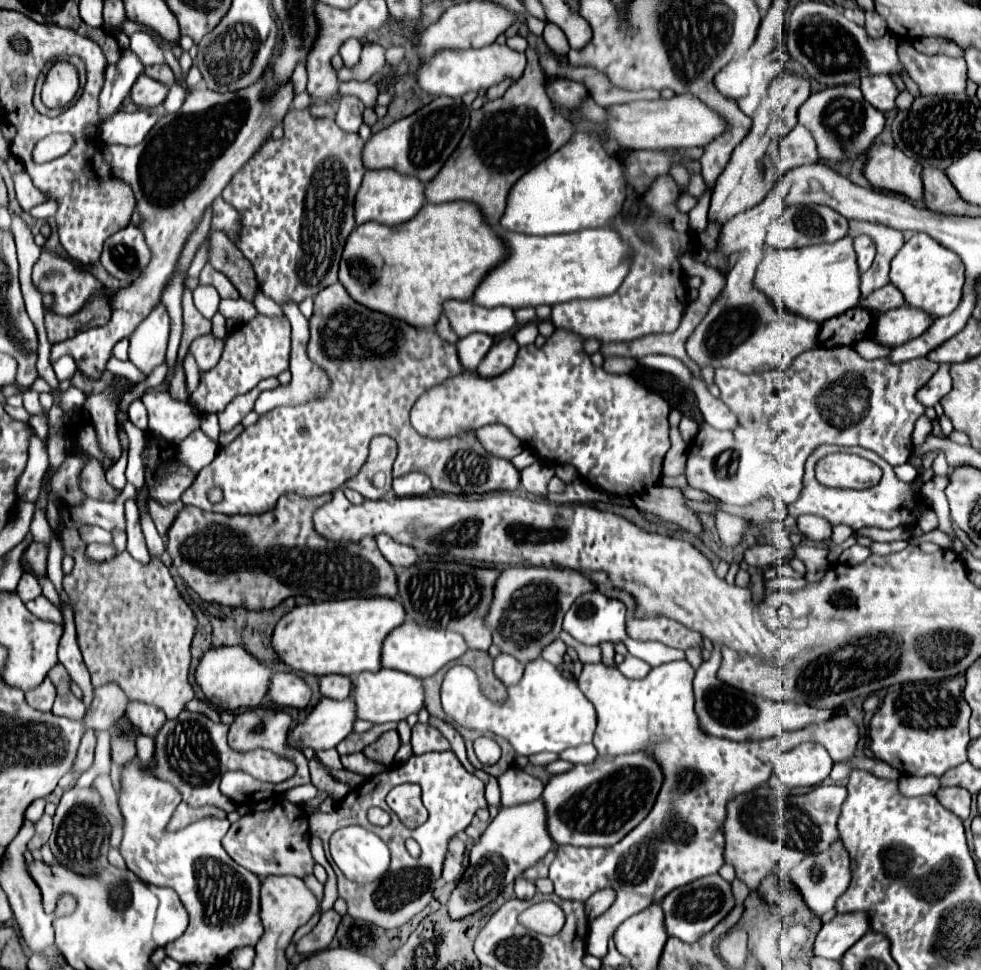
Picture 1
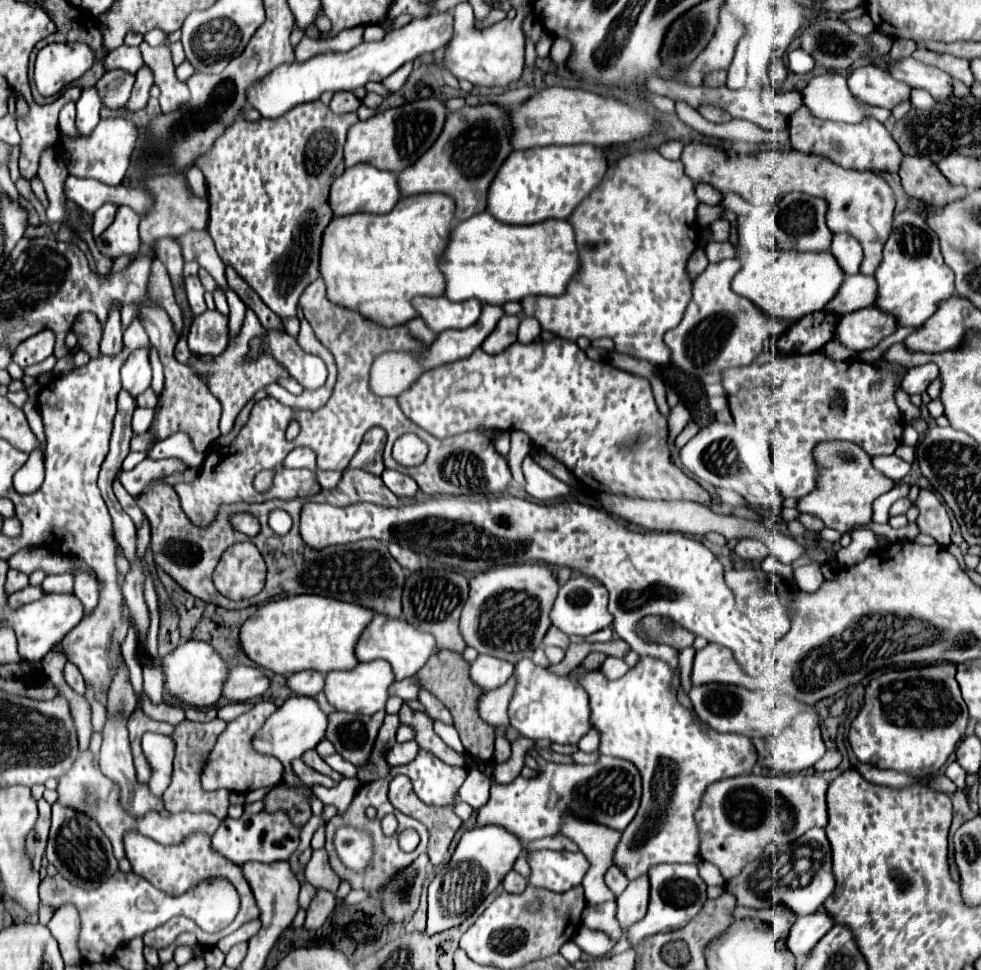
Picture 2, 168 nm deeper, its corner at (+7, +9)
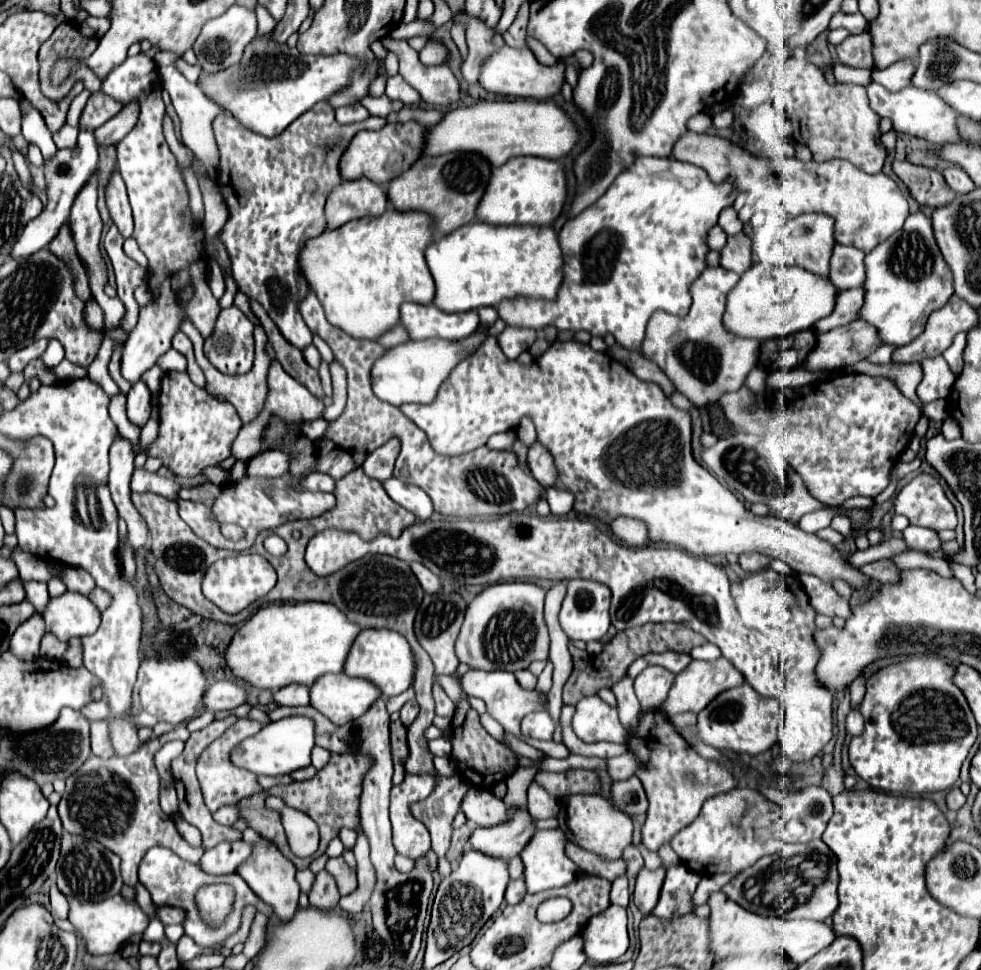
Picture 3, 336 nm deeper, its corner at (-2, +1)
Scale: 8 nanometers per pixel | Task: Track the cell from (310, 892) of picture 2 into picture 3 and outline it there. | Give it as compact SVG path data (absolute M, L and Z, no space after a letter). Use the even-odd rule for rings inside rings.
M305 869L305 871L297 871L295 878L297 883L299 883L299 887L301 887L301 891L309 893L309 889L311 889L311 885L315 881L315 875L309 869Z

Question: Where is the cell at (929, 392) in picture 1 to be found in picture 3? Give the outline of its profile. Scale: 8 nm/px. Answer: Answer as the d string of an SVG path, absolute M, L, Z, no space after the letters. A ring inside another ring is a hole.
M939 355L935 359L923 359L923 379L917 385L919 401L931 403L935 399L945 399L955 381L955 373L949 369L947 361Z

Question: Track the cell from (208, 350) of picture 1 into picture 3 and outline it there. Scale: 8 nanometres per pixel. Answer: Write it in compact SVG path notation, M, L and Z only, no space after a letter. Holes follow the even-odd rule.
M235 305L221 309L213 335L205 341L205 357L225 375L243 375L253 363L253 323Z

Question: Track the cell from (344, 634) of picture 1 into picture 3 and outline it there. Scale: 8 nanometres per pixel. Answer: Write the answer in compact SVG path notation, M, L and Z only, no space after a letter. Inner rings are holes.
M273 603L261 607L237 629L227 645L227 665L237 679L257 689L277 691L291 683L313 685L325 673L343 671L347 653L359 631L359 625L351 623L331 603Z

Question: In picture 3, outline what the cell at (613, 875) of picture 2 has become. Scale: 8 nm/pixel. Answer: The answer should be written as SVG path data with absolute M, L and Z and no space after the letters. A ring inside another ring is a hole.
M625 875L621 879L615 879L613 881L611 903L621 905L621 907L627 907L629 905L629 885L627 885L627 877Z

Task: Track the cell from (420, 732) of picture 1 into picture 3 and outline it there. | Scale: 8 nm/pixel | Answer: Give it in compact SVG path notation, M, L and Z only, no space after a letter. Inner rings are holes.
M407 701L403 707L401 707L401 721L405 727L409 727L413 723L413 719L417 717L419 713L419 705L417 701Z

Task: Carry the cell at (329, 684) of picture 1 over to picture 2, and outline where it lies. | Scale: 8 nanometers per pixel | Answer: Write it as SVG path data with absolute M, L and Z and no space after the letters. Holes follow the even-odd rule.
M300 671L288 677L288 687L296 691L296 695L308 695L314 697L324 691L326 675L320 671Z

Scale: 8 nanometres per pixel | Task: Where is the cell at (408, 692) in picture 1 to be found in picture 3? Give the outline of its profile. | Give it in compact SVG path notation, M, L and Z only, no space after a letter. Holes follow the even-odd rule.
M327 673L311 687L311 707L331 719L335 725L357 719L379 697L379 689L365 681L347 677L345 673Z

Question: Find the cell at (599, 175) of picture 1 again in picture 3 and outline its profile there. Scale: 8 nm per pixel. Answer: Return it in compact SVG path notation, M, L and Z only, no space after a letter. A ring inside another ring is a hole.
M515 157L491 169L491 183L487 183L487 195L483 195L475 219L491 225L551 225L563 211L565 193L565 171L561 163L541 157Z

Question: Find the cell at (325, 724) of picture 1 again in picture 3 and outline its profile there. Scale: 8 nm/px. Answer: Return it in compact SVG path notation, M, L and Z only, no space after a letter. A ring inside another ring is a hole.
M285 717L269 723L251 739L243 739L235 751L231 751L231 763L243 767L255 775L285 775L311 763L311 749L315 747L315 725L307 717Z

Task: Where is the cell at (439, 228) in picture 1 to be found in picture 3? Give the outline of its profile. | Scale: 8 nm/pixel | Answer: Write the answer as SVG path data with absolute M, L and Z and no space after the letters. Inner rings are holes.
M389 205L389 209L379 217L363 217L345 223L339 229L325 231L323 235L317 235L309 239L299 251L299 269L301 275L307 279L309 291L317 295L321 301L327 321L339 329L343 329L347 335L355 339L377 339L383 335L389 327L399 323L399 307L405 301L427 305L435 297L435 283L425 263L425 249L435 239L433 221L425 213L409 211L401 213Z

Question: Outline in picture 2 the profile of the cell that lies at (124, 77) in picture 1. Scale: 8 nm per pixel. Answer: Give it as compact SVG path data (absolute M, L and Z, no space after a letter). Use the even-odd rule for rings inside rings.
M94 85L82 91L82 97L76 101L76 127L82 135L88 135L100 121L102 111L102 99L98 99L98 91L94 91Z

